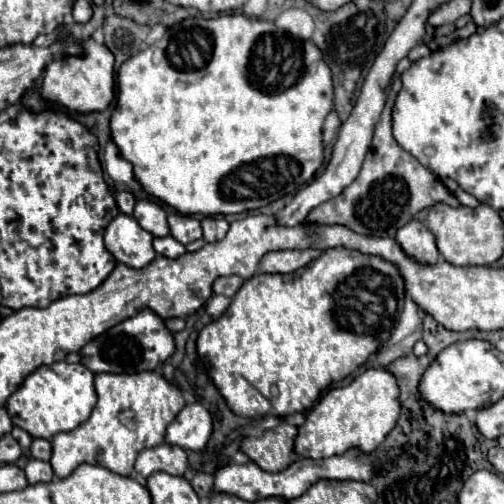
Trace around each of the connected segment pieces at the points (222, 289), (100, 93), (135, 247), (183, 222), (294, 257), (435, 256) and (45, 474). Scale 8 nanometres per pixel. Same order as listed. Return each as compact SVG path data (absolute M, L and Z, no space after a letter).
M220 276L214 280L212 290L214 290L214 294L224 294L224 296L232 298L242 284L244 284L244 278L240 278L240 276Z
M88 38L82 42L82 54L54 56L44 72L42 96L76 112L106 110L114 100L114 54L106 44L96 44L94 38Z
M118 214L106 228L104 244L112 256L132 268L144 268L156 258L152 248L152 234L138 226L128 214Z
M170 214L168 216L168 224L170 224L170 234L182 242L188 244L196 238L202 238L202 226L200 220L194 216L186 216L186 214Z
M306 248L306 250L274 250L268 252L260 260L260 270L262 272L278 272L278 274L290 274L296 272L298 268L306 266L314 258L318 258L322 250L318 248Z
M412 220L410 224L402 226L396 232L394 238L400 248L404 250L404 254L424 266L434 266L440 260L440 252L436 248L436 240L432 236L432 232L426 228L426 224Z
M30 460L24 468L26 476L28 476L28 482L30 484L38 484L38 482L52 482L54 480L54 472L52 472L52 466L50 462L44 462L44 460Z

